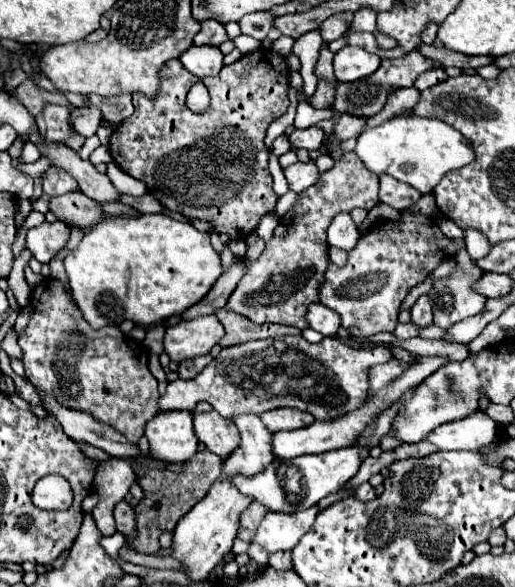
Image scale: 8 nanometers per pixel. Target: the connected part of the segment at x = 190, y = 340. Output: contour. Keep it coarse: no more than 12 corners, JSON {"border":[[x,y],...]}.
{"border":[[205,315],[167,327],[171,361],[209,353],[223,325]]}

